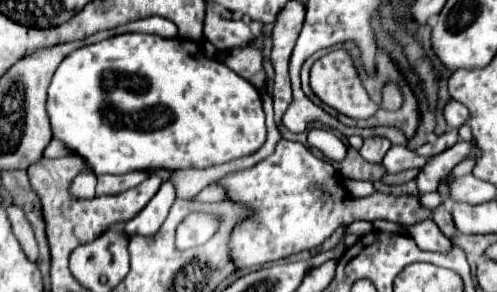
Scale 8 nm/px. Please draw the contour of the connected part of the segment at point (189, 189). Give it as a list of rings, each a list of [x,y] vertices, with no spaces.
[[[266,112],[266,124],[268,124],[268,136],[266,142],[260,150],[256,150],[252,156],[244,156],[240,160],[232,160],[228,164],[220,164],[220,166],[212,166],[212,168],[204,168],[204,170],[180,170],[172,174],[172,182],[176,184],[176,196],[190,200],[192,196],[196,196],[202,188],[218,182],[222,176],[226,176],[228,172],[236,172],[236,170],[244,170],[244,168],[252,168],[254,164],[258,164],[260,160],[264,160],[266,156],[272,154],[276,142],[280,140],[280,132],[274,124],[272,112]]]

